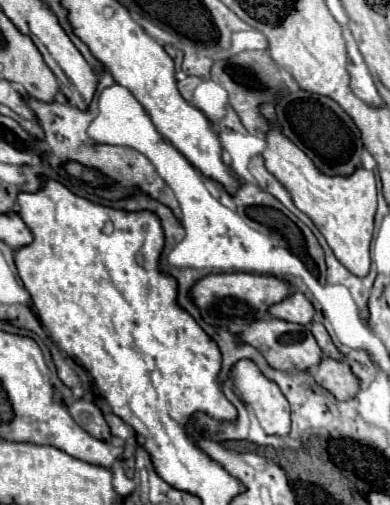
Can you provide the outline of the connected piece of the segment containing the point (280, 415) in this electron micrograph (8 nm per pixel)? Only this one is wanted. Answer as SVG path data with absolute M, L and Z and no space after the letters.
M240 361L232 369L232 379L238 387L242 401L246 401L260 427L268 435L288 435L290 433L290 405L276 383L264 379L260 369L252 361Z

